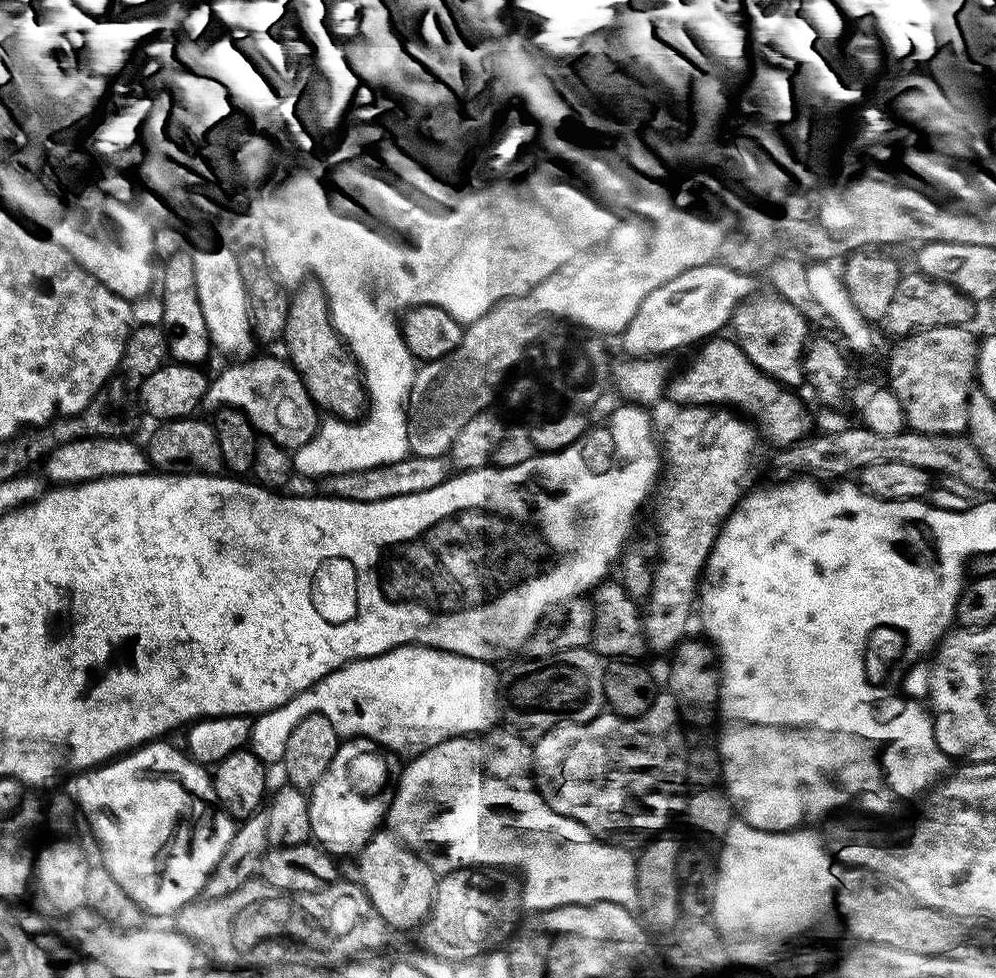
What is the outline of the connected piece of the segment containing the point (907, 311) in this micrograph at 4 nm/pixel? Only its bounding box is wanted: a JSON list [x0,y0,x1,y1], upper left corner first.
[880,270,977,338]

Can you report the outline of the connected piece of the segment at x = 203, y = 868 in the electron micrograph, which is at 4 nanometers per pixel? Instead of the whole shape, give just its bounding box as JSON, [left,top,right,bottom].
[74,742,236,916]

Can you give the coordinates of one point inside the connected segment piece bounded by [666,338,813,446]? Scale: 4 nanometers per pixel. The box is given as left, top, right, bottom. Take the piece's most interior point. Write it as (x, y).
(721, 374)

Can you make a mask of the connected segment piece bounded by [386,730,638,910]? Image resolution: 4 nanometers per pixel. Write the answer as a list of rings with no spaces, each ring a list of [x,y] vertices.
[[[489,730],[483,734],[473,734],[471,736],[454,736],[451,740],[443,740],[440,744],[434,745],[432,748],[425,748],[423,752],[413,755],[411,757],[412,760],[408,765],[404,768],[404,773],[400,776],[400,785],[396,788],[396,796],[391,797],[390,803],[388,805],[388,810],[386,813],[386,823],[387,827],[391,829],[391,831],[396,833],[396,837],[402,841],[403,844],[408,845],[409,848],[414,849],[414,851],[423,854],[425,857],[431,858],[437,865],[441,864],[441,869],[451,870],[453,868],[471,868],[473,866],[495,866],[500,870],[515,870],[522,877],[522,900],[525,905],[529,904],[529,909],[532,910],[543,910],[545,908],[557,908],[558,906],[562,906],[563,904],[593,904],[594,902],[614,902],[615,904],[621,904],[624,908],[635,909],[638,904],[638,897],[636,894],[636,857],[630,851],[627,852],[624,848],[619,848],[616,844],[603,844],[603,839],[597,838],[589,828],[586,826],[582,826],[582,822],[578,822],[574,818],[570,816],[564,816],[562,813],[558,813],[553,809],[549,804],[545,802],[545,800],[540,797],[540,790],[536,787],[533,777],[530,775],[530,752],[526,747],[524,748],[524,744],[519,740],[521,737],[517,735],[515,731],[512,732],[496,732],[497,730]]]

